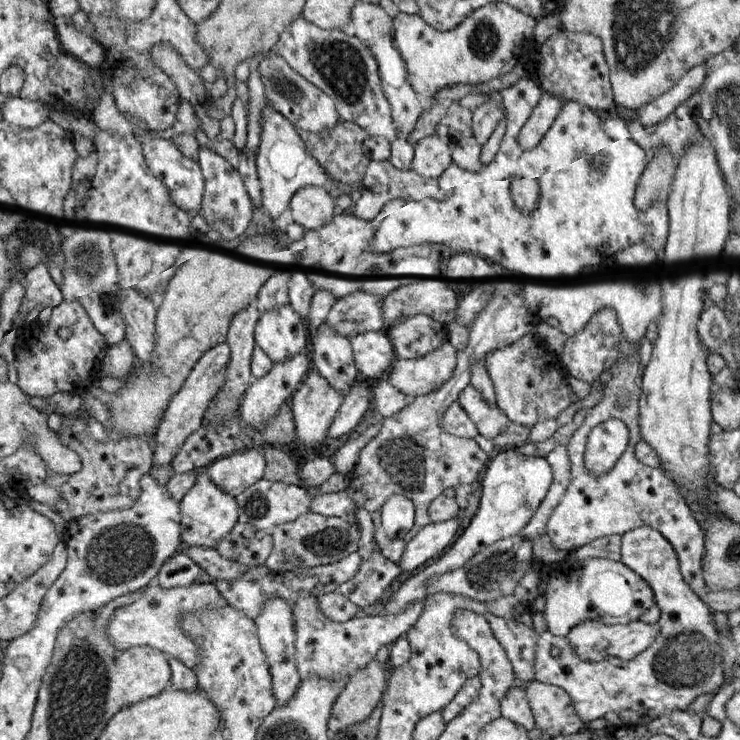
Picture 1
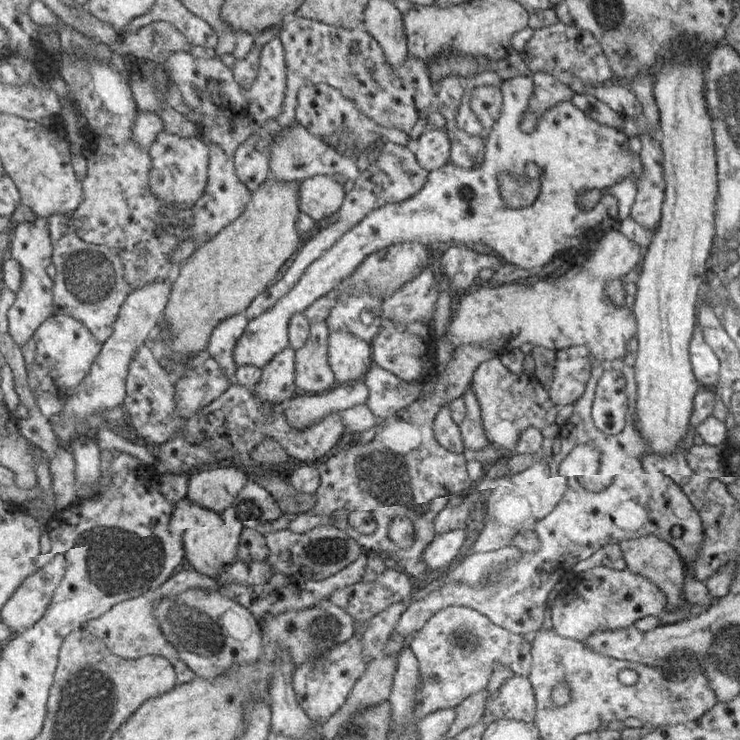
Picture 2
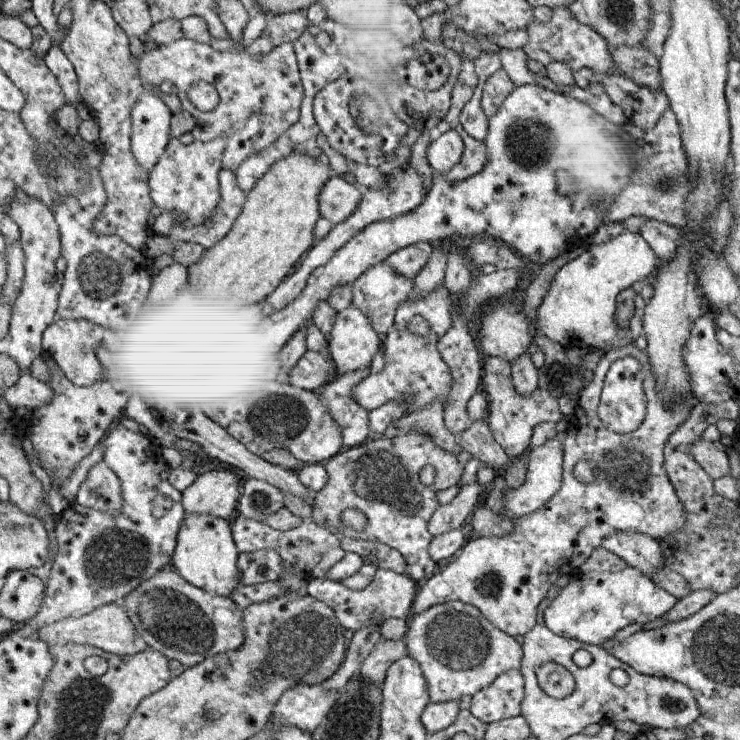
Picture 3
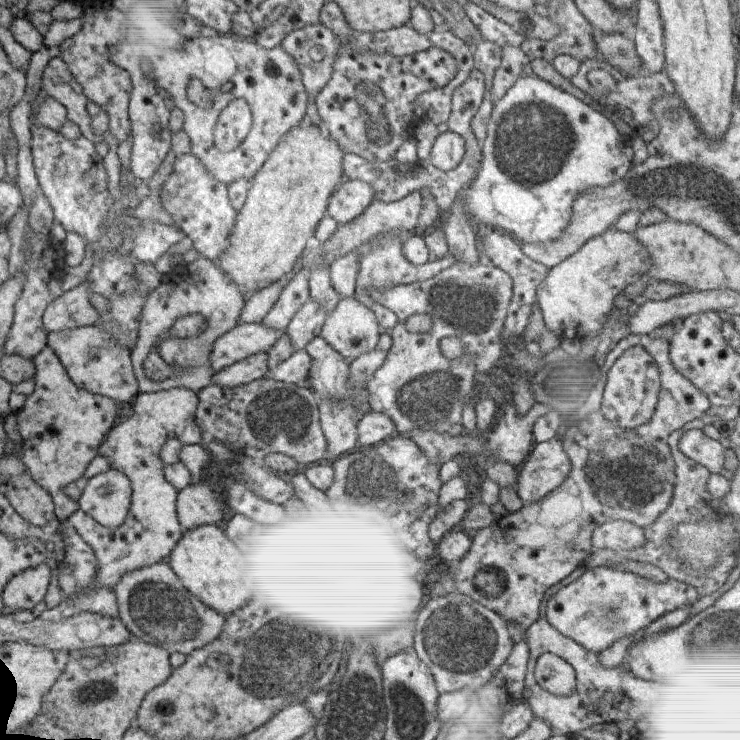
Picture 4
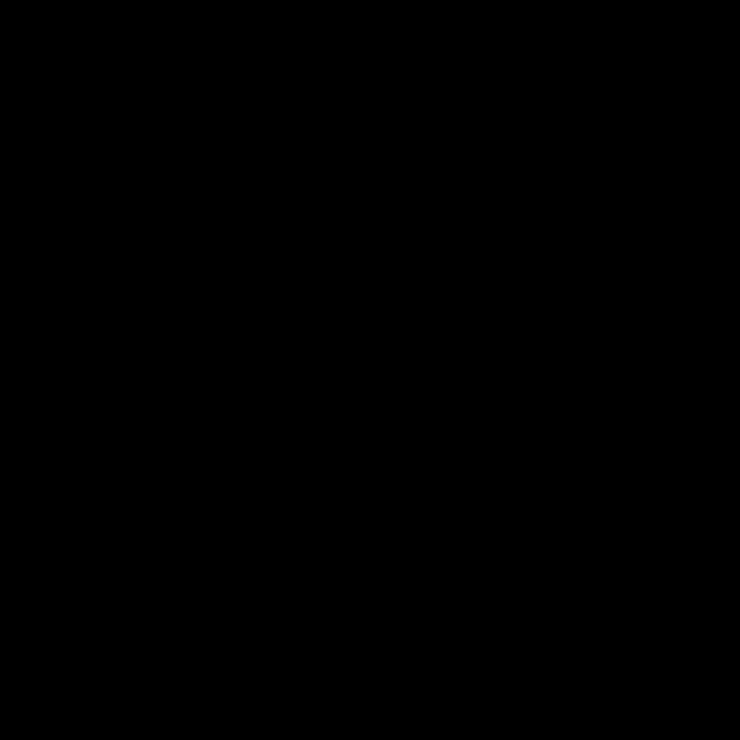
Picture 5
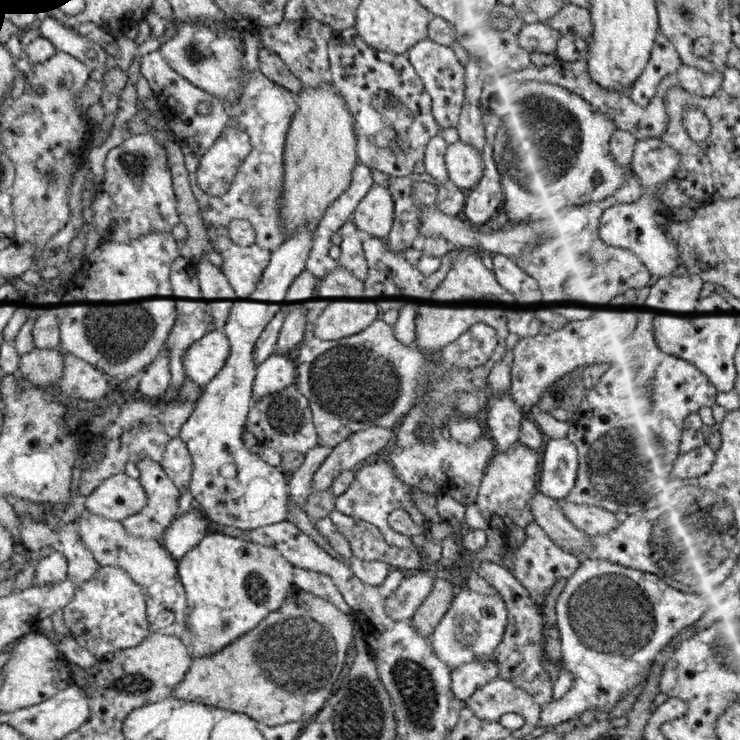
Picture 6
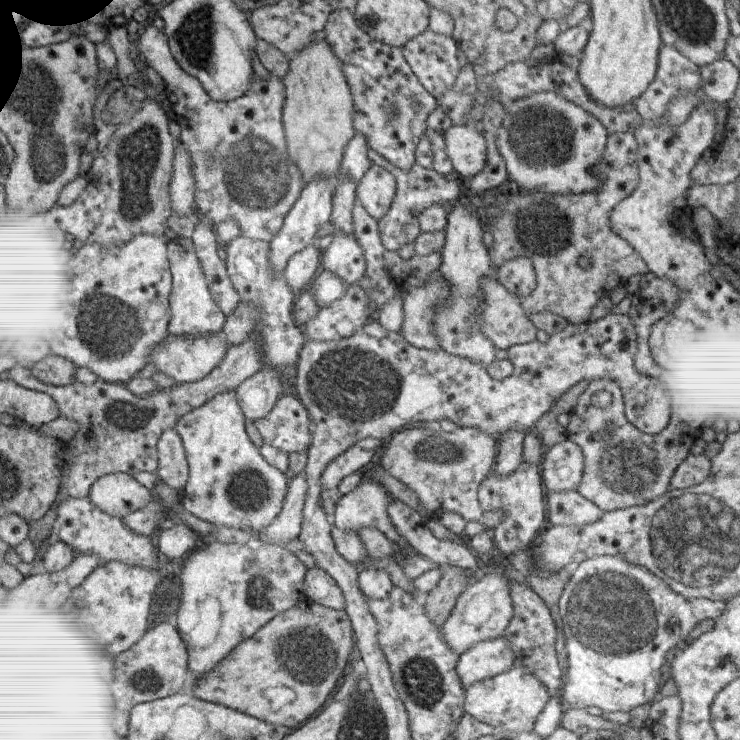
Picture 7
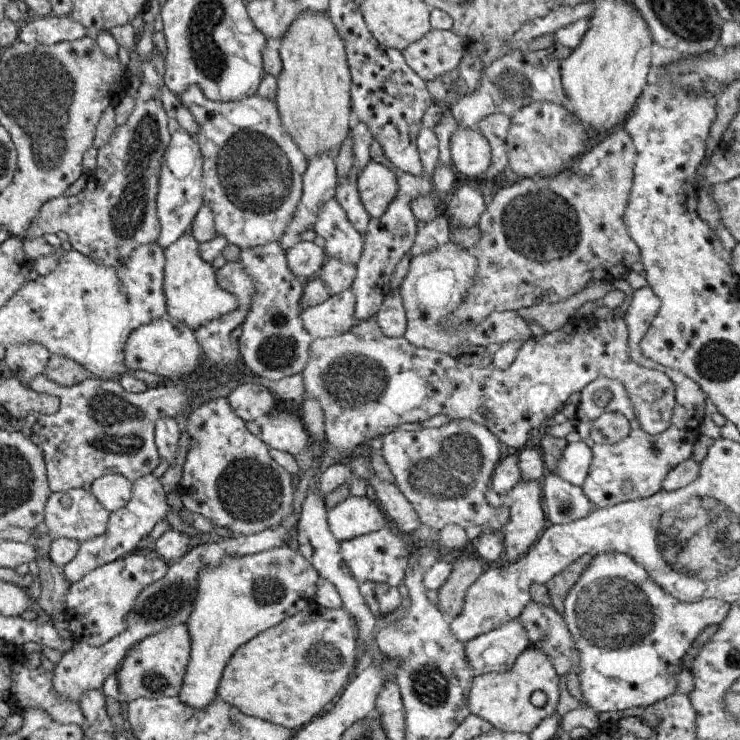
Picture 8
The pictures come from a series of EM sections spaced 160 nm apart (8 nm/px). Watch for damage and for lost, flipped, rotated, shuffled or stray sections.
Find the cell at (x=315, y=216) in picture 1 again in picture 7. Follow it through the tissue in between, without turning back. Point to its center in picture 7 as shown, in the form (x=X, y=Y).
(x=376, y=192)

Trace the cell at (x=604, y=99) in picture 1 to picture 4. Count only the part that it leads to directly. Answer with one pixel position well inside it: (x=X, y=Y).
(x=575, y=39)

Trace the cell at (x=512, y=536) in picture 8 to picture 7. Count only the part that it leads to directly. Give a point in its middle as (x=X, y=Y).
(x=521, y=496)

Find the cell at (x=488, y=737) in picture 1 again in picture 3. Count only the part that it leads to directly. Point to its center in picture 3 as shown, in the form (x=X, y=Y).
(x=502, y=737)

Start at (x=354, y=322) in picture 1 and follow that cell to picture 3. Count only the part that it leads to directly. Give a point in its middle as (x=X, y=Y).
(x=381, y=290)

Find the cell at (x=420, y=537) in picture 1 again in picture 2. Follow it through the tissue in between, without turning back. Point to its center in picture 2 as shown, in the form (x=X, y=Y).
(x=446, y=547)

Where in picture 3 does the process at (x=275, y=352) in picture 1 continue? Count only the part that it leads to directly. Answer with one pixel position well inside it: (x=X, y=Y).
(x=516, y=198)

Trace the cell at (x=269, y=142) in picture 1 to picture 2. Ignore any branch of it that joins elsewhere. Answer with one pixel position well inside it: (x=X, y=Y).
(x=297, y=155)

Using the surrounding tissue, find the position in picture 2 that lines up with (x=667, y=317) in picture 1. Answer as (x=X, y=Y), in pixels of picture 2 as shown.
(x=649, y=348)

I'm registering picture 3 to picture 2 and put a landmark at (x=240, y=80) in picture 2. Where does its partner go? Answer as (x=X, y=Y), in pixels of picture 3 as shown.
(x=249, y=79)

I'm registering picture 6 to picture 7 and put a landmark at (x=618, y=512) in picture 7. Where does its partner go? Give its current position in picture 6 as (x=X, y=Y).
(x=620, y=511)

